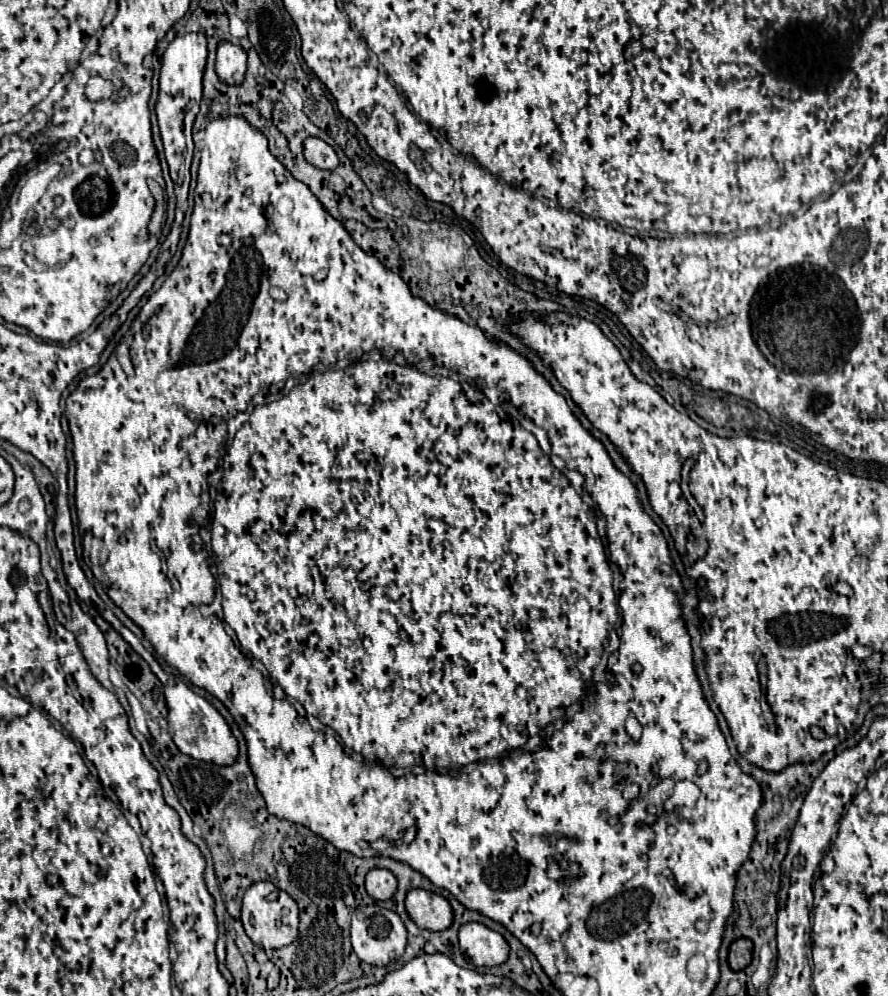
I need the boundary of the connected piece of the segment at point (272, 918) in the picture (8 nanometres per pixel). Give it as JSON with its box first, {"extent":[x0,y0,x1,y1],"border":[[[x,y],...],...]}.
{"extent":[241,881,299,949],"border":[[[259,881],[253,883],[243,895],[241,923],[255,945],[261,945],[263,949],[279,949],[289,945],[297,937],[299,909],[297,903],[285,891],[277,889],[271,881]]]}

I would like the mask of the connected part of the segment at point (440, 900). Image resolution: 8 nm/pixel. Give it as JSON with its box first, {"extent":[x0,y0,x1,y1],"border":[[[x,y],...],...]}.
{"extent":[405,889,453,931],"border":[[[411,889],[405,897],[405,907],[419,929],[443,931],[451,925],[453,919],[449,901],[443,895],[425,889]]]}

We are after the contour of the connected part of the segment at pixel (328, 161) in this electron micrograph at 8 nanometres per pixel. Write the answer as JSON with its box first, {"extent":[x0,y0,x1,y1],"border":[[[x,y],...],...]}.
{"extent":[305,137,339,171],"border":[[[309,137],[305,141],[305,159],[323,171],[333,171],[339,165],[333,147],[317,137]]]}

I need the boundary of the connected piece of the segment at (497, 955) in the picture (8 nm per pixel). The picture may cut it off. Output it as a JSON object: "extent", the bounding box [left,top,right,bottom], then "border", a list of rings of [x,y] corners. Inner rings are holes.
{"extent":[459,923,509,967],"border":[[[465,923],[459,927],[459,945],[463,955],[477,967],[501,965],[509,957],[507,941],[481,923]]]}

